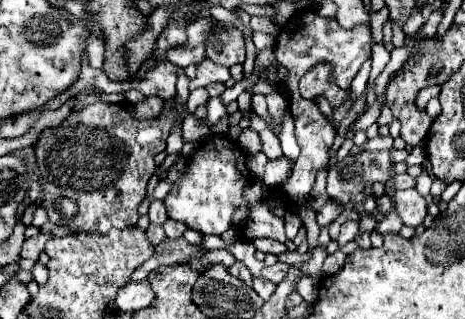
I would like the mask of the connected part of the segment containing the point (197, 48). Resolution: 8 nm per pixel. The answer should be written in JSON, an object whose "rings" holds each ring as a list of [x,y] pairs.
{"rings":[[[211,16],[193,20],[187,28],[187,42],[183,46],[169,48],[165,52],[165,58],[175,66],[183,66],[183,68],[197,64],[205,56],[205,32],[209,32],[211,22],[217,26],[217,22],[211,20]]]}

